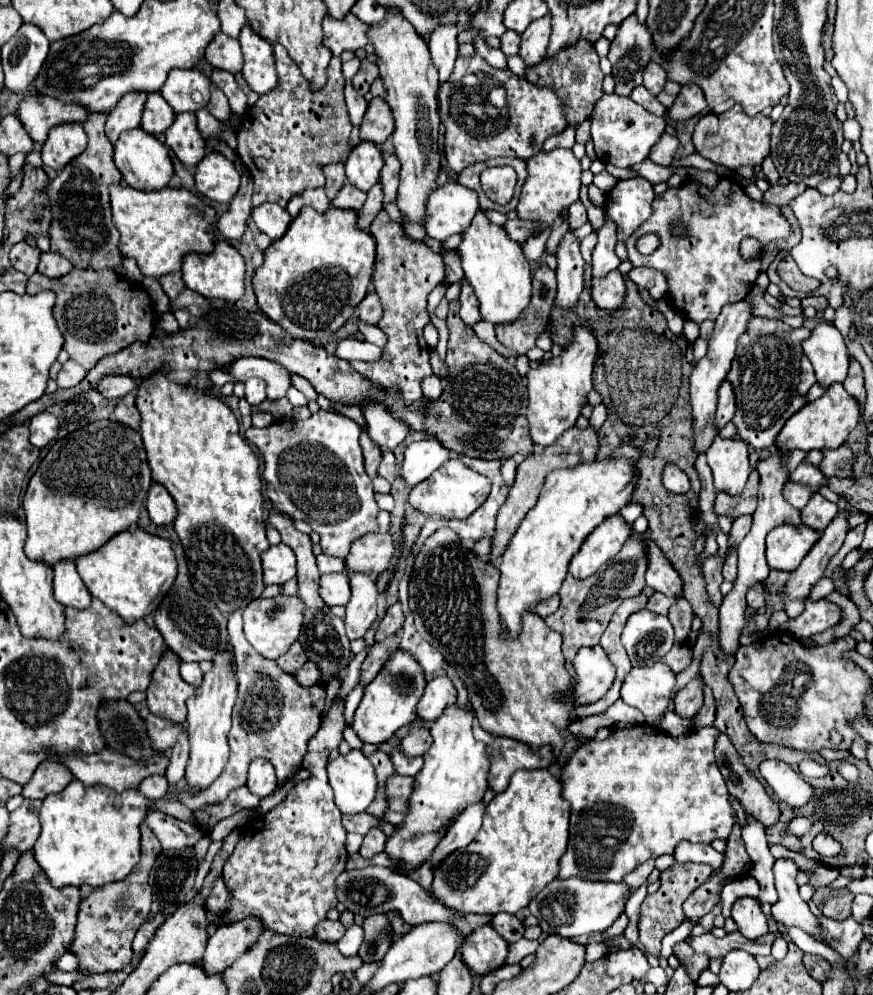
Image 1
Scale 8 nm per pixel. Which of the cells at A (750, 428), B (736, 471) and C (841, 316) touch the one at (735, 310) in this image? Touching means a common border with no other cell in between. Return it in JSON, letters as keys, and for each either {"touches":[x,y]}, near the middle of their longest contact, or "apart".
{"A":{"touches":[736,347]},"B":{"touches":[710,443]},"C":"apart"}

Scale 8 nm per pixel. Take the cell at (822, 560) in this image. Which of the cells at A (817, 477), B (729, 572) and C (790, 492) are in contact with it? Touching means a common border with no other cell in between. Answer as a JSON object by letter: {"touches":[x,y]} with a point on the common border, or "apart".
{"A":"apart","B":"apart","C":"apart"}

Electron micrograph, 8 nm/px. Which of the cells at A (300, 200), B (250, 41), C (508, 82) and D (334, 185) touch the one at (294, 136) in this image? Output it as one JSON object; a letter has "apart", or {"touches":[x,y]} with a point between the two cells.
{"A":{"touches":[300,192]},"B":{"touches":[276,71]},"C":"apart","D":{"touches":[327,164]}}

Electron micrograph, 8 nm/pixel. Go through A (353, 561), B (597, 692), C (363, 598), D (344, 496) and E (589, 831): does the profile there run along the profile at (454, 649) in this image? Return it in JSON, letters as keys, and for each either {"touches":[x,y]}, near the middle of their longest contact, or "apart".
{"A":"apart","B":{"touches":[574,693]},"C":"apart","D":"apart","E":{"touches":[574,753]}}

